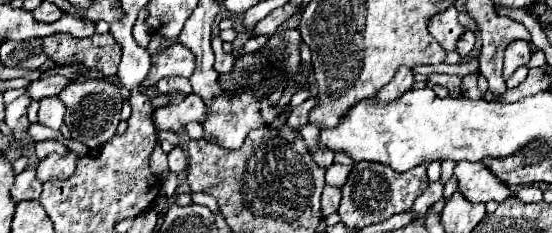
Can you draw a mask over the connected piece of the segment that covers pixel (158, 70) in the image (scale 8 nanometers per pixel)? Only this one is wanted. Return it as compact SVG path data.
M170 42L152 56L152 68L150 68L146 80L142 82L142 86L152 88L158 84L160 78L168 78L168 76L190 78L192 72L194 72L192 52L188 48L184 48L184 44Z

